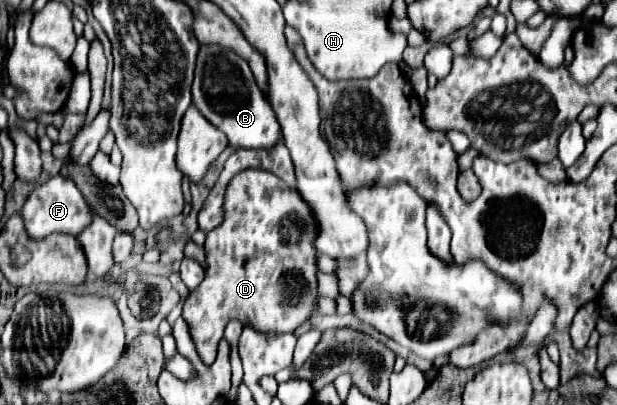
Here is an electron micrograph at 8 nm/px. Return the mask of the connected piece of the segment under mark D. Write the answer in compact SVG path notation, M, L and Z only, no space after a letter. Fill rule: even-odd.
M246 169L242 173L238 173L232 183L228 185L226 191L226 201L224 201L224 223L218 225L216 229L212 229L206 237L206 261L208 261L208 271L204 281L198 285L198 289L194 289L184 305L182 305L182 319L186 319L188 329L190 329L190 337L194 337L194 345L198 349L198 355L202 357L204 365L212 365L212 361L216 359L216 349L218 343L222 339L224 327L230 319L236 319L240 323L252 325L256 331L262 331L266 335L282 335L282 333L292 333L298 325L302 325L314 311L316 311L316 299L318 299L318 291L316 291L316 265L314 265L314 239L318 235L314 217L310 213L310 207L300 199L300 195L296 193L296 189L290 189L282 179L278 179L274 173L268 171L260 171L260 169Z

